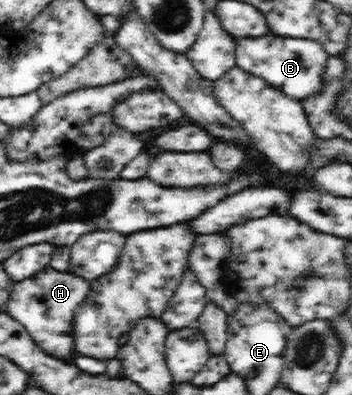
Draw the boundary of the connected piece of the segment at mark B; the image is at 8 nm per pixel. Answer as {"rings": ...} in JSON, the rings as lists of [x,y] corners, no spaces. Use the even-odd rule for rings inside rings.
{"rings":[[[269,33],[258,38],[236,38],[236,41],[236,66],[264,79],[286,96],[304,100],[323,90],[324,83],[327,82],[324,79],[324,69],[331,56],[317,40],[275,36]]]}

